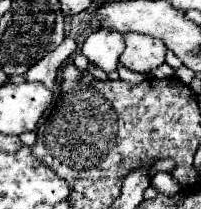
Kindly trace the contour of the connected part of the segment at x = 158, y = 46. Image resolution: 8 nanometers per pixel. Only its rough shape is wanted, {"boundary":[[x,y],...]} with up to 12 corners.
{"boundary":[[123,34],[119,64],[147,74],[165,62],[165,42]]}

